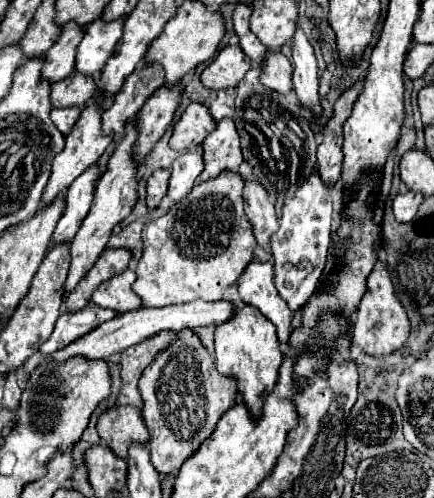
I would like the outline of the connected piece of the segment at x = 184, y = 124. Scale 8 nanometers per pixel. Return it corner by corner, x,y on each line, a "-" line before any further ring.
191,103
181,119
173,125
173,135
169,145
177,151
187,151
193,145
203,143
203,139
217,129
209,109
203,103

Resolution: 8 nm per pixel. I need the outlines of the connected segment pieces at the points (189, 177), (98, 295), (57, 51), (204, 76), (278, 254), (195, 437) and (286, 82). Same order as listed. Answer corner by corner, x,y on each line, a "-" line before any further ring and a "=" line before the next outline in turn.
185,153
179,159
175,159
171,167
171,181
167,197
175,203
183,199
191,189
199,173
203,171
203,157
199,153
=
125,269
123,273
115,275
113,279
101,283
97,287
97,291
93,293
91,301
101,305
101,307
109,307
117,313
125,313
125,311
137,311
143,307
141,297
133,291
133,283
135,283
137,275
133,269
=
75,21
65,23
61,31
61,39
45,53
45,75
49,75
51,83
65,79
75,69
77,45
85,37
87,25
77,25
=
233,45
223,47
211,65
201,73
201,83
207,89
223,91
229,87
237,87
245,73
251,69
251,59
=
313,173
307,183
295,193
295,197
285,201
283,215
279,219
279,231
273,235
271,243
275,265
273,283
277,287
277,293
287,301
291,313
299,311
317,289
327,263
327,249
331,245
331,221
333,203
329,185
321,183
319,175
=
183,329
177,333
177,339
167,349
163,349
153,359
153,363
143,371
143,375
139,379
139,393
143,397
145,427
151,433
151,443
149,443
151,463
155,465
155,469
161,477
167,477
171,473
177,473
181,469
181,465
189,459
189,455
197,453
197,449
203,445
203,441
207,441
211,437
215,423
229,407
233,407
239,391
237,391
237,379
221,375
215,369
215,361
211,359
209,351
203,347
201,337
193,329
=
271,53
267,55
265,63
261,63
263,75
261,83
269,89
275,89
279,93
293,93
293,65
283,53

